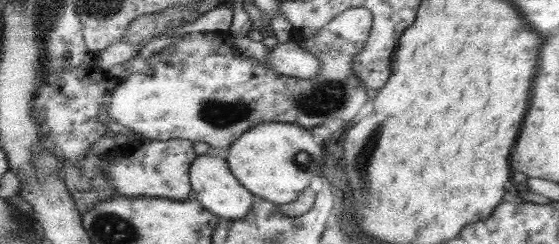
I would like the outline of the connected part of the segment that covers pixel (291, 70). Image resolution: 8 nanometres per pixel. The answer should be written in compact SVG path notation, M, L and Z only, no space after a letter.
M295 38L285 43L278 43L268 48L266 61L272 72L292 78L314 78L320 70L318 57L312 51L302 48Z

